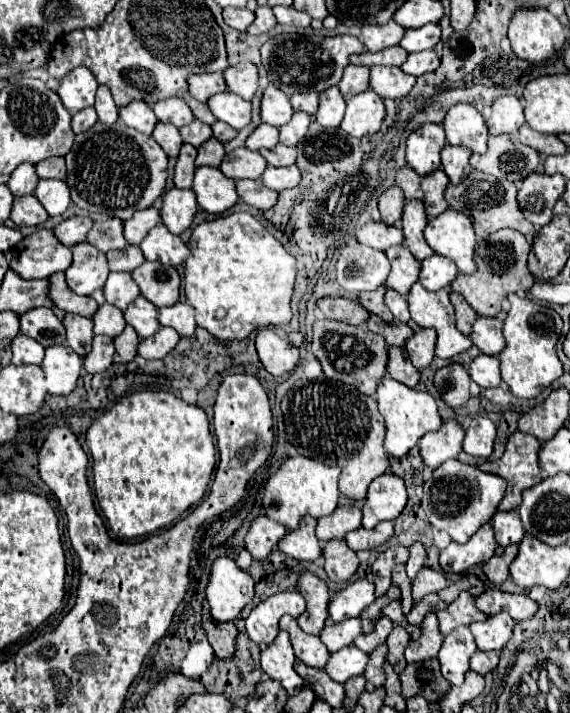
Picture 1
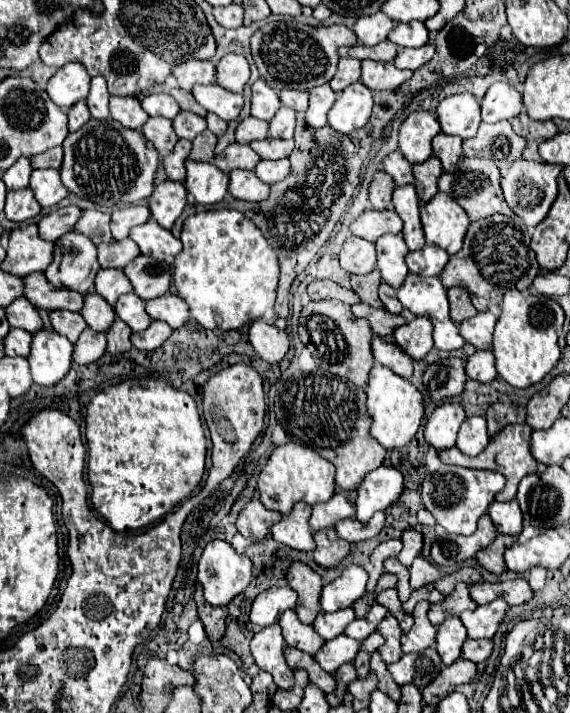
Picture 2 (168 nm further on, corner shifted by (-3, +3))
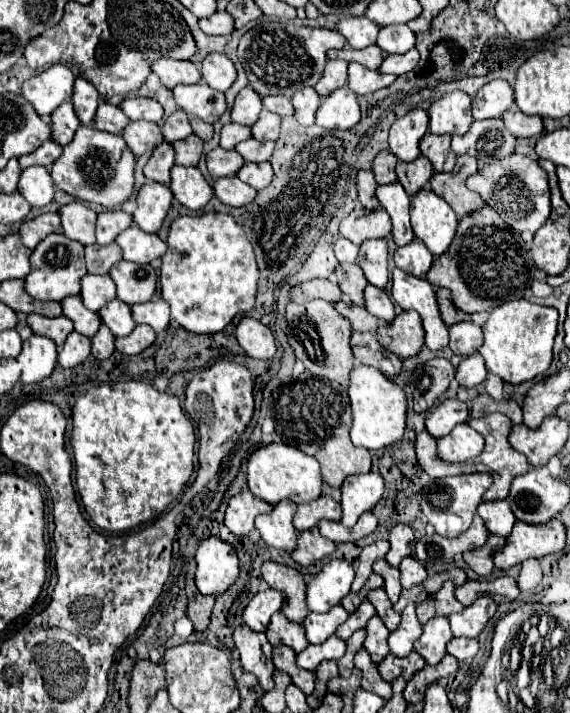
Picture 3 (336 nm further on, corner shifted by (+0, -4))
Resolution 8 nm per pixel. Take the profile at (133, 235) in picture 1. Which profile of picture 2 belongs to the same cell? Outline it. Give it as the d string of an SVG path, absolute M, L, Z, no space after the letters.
M132 205L132 207L124 207L124 209L116 209L112 213L112 237L116 241L126 239L130 235L130 229L136 225L142 225L150 219L150 209L148 205Z

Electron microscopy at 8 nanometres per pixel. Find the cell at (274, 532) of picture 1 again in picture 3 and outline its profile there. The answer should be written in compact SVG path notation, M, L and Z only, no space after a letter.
M241 490L239 494L229 498L229 506L225 510L225 526L235 536L247 536L253 530L253 520L259 514L265 514L271 510L271 504L267 504L261 498L255 498L249 490Z

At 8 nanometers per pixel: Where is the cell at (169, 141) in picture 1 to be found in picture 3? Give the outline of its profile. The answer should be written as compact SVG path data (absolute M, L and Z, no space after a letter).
M135 120L129 122L123 130L123 140L127 144L127 148L135 154L137 158L137 168L141 170L141 166L147 162L147 158L151 156L151 150L155 146L159 146L159 142L163 140L161 128L155 122L147 122L147 120Z

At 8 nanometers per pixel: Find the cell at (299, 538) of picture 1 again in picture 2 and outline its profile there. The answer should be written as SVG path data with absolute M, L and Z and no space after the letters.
M296 503L290 515L284 515L280 523L276 523L270 533L276 541L296 549L296 551L314 551L312 529L308 525L312 515L312 507L308 503Z

